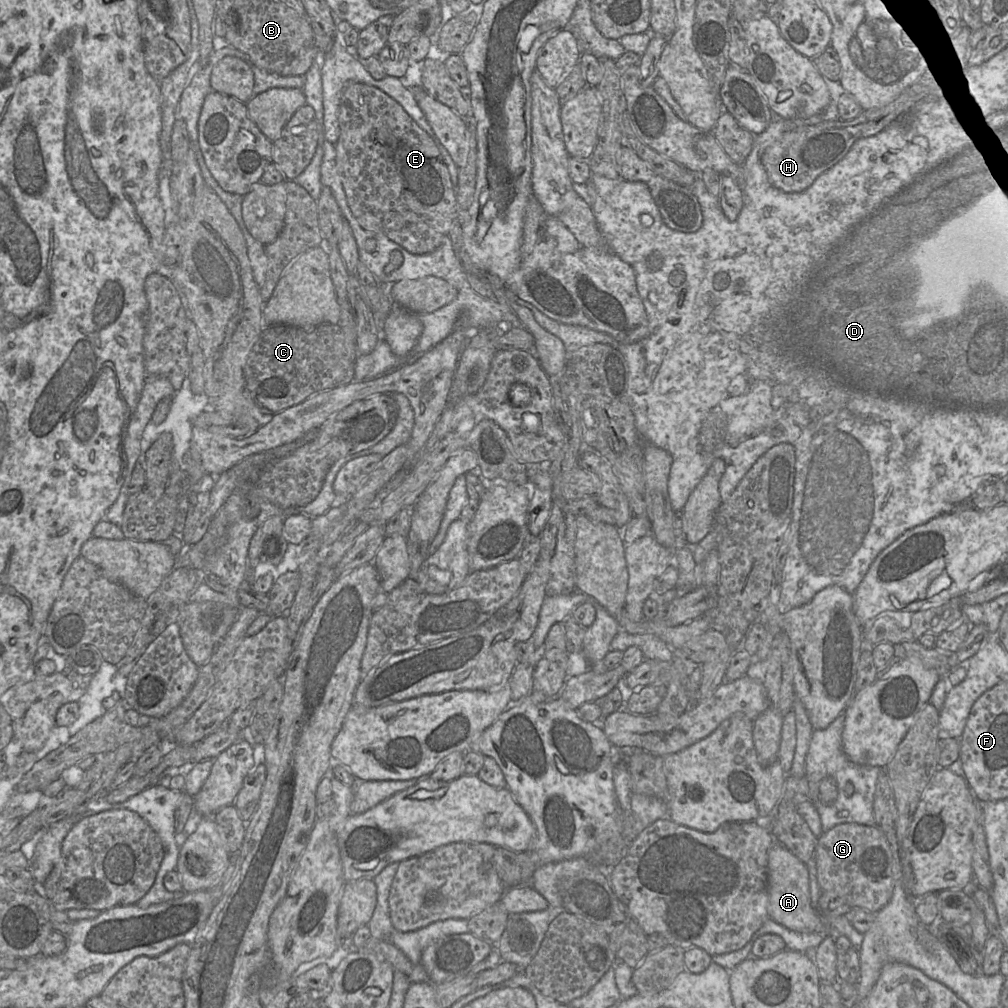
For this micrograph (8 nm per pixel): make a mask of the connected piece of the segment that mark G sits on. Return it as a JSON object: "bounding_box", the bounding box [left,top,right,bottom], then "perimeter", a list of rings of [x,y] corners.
{"bounding_box":[814,824,900,912],"perimeter":[[[838,824],[817,837],[814,860],[823,891],[833,891],[852,908],[879,912],[891,899],[900,865],[894,859],[886,834],[878,826]]]}

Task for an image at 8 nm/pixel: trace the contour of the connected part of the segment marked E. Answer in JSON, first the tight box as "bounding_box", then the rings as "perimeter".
{"bounding_box":[335,82,460,254],"perimeter":[[[352,82],[343,90],[339,111],[339,126],[340,134],[335,143],[337,170],[341,177],[348,207],[359,225],[366,230],[384,234],[411,254],[427,254],[437,249],[449,236],[456,218],[460,218],[460,209],[449,170],[443,162],[433,139],[407,114],[397,101],[379,88],[360,82]]]}

